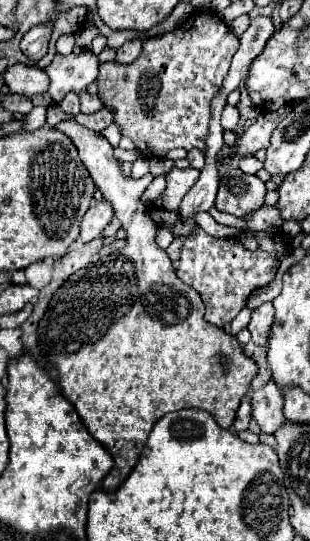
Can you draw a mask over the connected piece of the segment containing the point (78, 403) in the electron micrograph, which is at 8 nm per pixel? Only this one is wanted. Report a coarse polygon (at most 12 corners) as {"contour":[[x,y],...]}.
{"contour":[[102,134],[76,144],[128,232],[38,326],[128,478],[164,414],[230,428],[258,366],[204,320]]}

